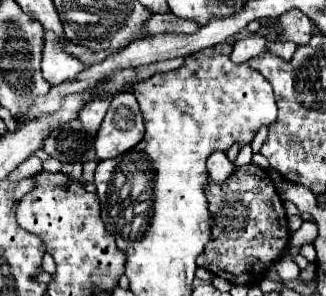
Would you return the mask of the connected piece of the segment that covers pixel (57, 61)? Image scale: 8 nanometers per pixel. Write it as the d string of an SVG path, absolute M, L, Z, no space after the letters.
M45 32L45 48L43 48L43 78L51 84L63 84L69 82L73 78L77 78L83 72L83 64L73 58L71 54L67 54L59 44L57 44L59 36L55 36L53 32Z

